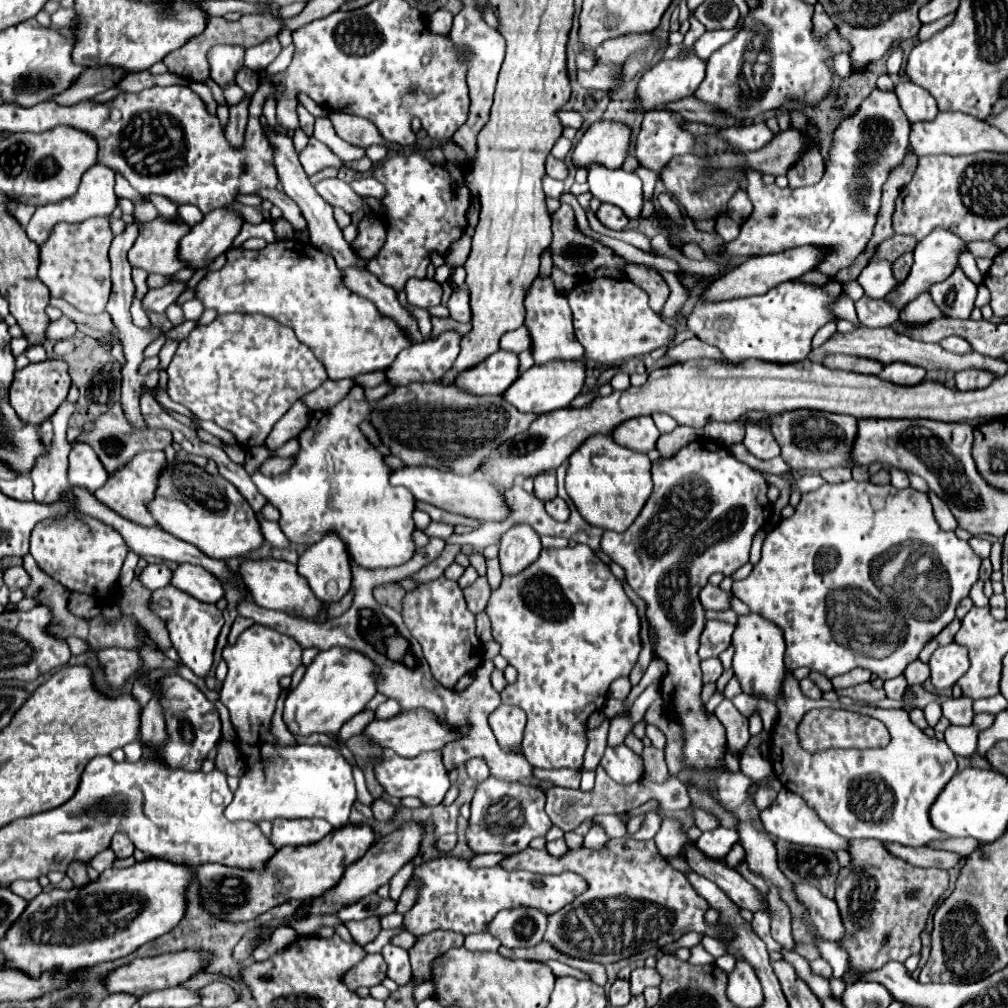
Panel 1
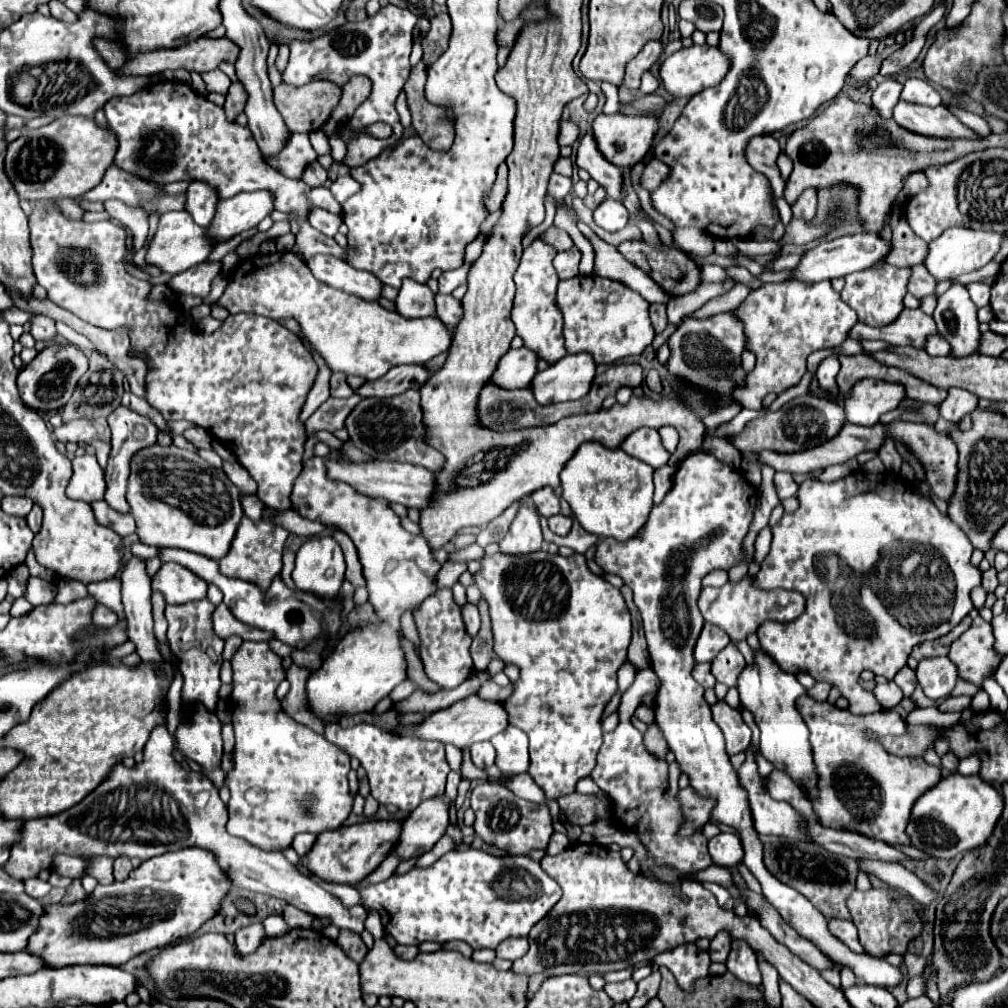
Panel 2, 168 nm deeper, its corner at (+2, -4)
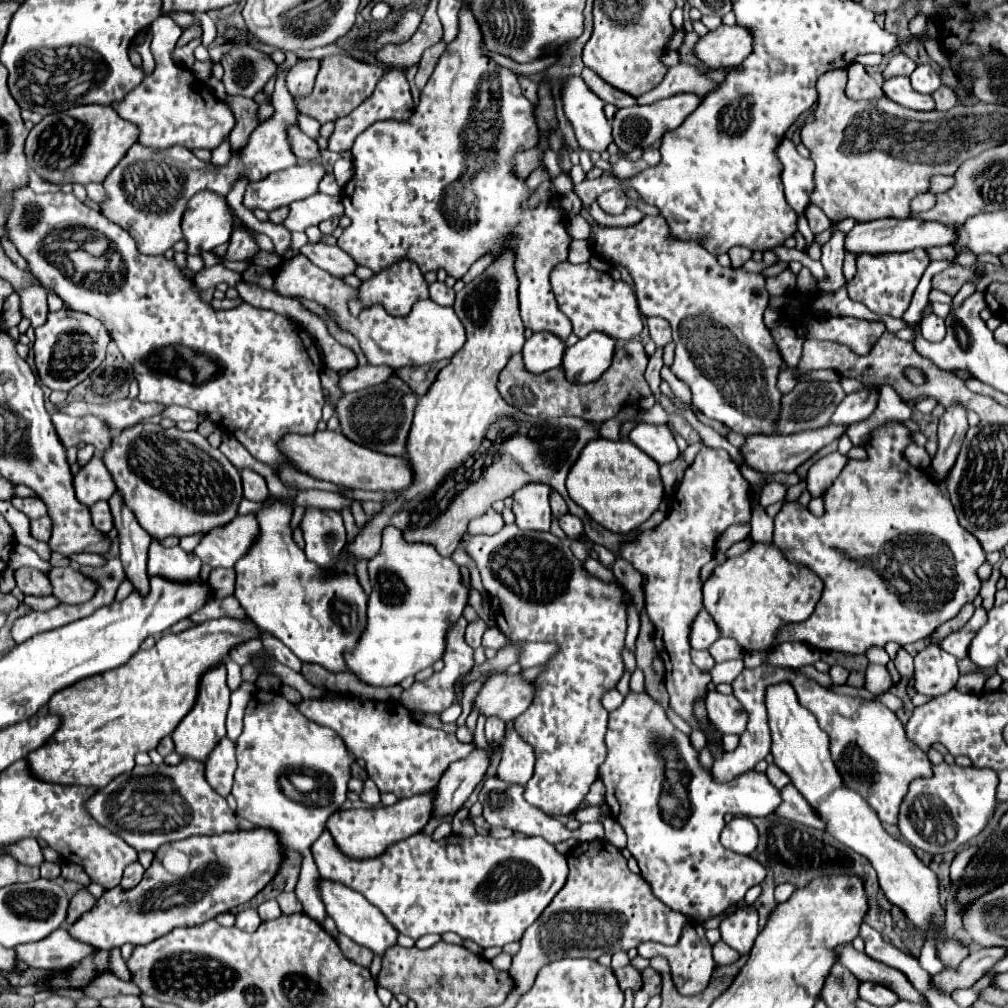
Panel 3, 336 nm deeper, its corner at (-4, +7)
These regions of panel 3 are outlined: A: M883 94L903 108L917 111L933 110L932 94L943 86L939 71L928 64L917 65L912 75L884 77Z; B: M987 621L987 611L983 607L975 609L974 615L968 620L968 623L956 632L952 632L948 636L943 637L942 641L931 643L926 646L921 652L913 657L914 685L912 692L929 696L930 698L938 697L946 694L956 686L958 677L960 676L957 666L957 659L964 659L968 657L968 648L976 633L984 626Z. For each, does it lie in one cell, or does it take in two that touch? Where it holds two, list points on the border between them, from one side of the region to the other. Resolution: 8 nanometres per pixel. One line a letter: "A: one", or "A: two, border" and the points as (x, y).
A: two, border (909, 77), (910, 84), (917, 91), (930, 95)
B: two, border (935, 643), (946, 651), (957, 658)

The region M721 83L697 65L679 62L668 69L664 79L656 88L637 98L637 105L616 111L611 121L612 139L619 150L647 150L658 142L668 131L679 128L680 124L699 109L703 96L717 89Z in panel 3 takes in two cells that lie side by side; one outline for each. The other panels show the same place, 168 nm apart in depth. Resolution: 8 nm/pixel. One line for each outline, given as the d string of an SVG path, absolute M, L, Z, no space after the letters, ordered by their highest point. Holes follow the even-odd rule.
M679 62L668 69L656 88L637 98L637 105L650 105L678 93L693 93L703 97L720 85L719 81L711 75L708 76L708 72L700 70L697 65Z
M678 93L668 98L657 100L650 105L629 106L616 111L611 121L612 139L619 150L631 151L634 149L647 150L654 142L658 142L668 131L679 128L680 124L699 109L703 97L693 93Z

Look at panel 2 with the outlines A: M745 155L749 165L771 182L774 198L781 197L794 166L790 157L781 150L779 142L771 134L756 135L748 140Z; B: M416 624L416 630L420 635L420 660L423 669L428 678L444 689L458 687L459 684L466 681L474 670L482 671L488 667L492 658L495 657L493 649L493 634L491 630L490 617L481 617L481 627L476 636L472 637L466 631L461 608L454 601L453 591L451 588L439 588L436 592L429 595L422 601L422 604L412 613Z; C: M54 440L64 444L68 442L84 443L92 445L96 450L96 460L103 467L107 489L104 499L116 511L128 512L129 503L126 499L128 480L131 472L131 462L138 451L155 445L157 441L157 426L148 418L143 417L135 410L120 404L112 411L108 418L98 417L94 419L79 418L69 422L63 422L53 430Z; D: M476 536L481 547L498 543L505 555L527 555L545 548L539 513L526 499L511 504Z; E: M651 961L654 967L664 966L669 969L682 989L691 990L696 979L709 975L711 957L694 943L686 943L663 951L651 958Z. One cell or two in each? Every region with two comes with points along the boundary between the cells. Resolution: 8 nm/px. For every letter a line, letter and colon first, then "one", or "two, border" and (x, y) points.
A: two, border (781, 150), (775, 159), (775, 163), (780, 175), (785, 180)
B: two, border (473, 637), (470, 644), (470, 656), (475, 669)
C: two, border (107, 418), (106, 422), (110, 431), (110, 452), (104, 468)
D: two, border (519, 501), (516, 514), (499, 543)
E: one

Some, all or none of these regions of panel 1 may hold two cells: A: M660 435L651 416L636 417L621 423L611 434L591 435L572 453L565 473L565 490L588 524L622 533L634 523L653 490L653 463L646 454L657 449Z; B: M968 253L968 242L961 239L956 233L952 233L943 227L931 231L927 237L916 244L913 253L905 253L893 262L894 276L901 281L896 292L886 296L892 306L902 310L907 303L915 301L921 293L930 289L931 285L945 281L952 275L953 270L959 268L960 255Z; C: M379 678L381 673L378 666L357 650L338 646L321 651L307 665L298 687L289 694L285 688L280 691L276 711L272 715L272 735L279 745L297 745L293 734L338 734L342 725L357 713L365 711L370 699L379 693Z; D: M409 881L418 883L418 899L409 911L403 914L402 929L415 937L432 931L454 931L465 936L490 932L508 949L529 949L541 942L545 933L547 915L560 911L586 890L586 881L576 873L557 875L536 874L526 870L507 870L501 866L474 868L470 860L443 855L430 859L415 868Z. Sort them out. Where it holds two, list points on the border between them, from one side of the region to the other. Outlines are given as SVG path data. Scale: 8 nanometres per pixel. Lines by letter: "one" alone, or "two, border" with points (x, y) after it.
A: two, border (611, 434), (615, 442), (645, 454)
B: two, border (913, 253), (913, 262), (902, 282)
C: two, border (288, 694), (284, 700), (282, 717), (284, 724), (292, 734)
D: two, border (546, 916), (538, 908), (520, 907), (503, 909), (488, 924), (489, 931)

